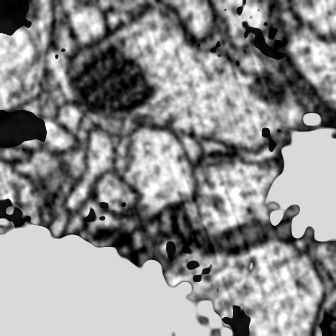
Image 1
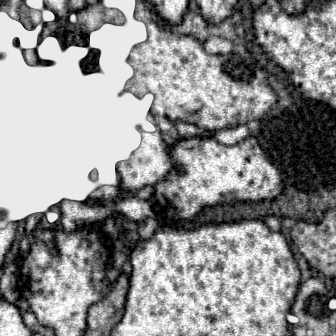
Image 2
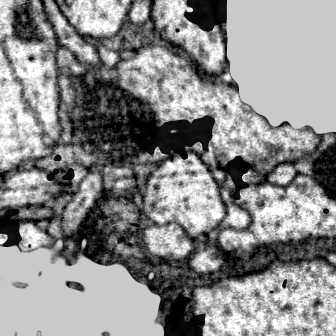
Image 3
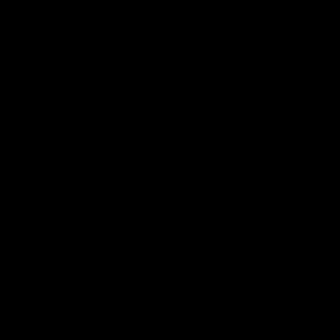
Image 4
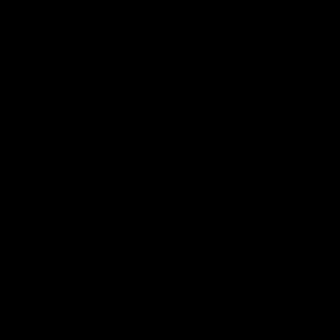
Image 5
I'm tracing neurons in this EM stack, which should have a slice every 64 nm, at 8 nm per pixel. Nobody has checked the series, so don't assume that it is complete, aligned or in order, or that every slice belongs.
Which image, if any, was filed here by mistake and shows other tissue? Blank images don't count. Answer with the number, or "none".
none

